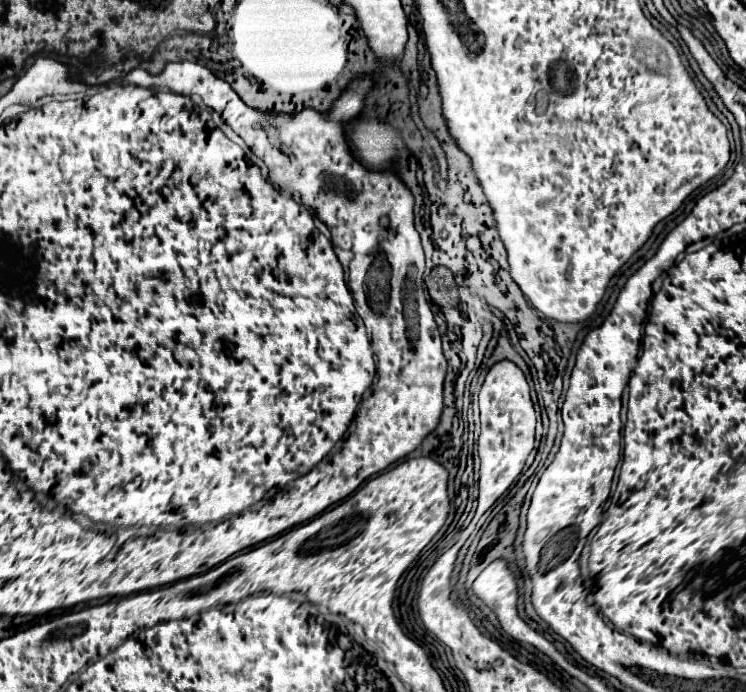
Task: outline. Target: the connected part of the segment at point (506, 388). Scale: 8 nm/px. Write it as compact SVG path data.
M510 360L496 362L484 378L479 393L480 424L482 430L478 438L478 454L480 457L479 495L476 516L472 526L476 526L478 518L508 490L508 486L520 476L528 454L534 450L534 428L536 428L536 412L530 398L530 386L526 382L524 372Z

